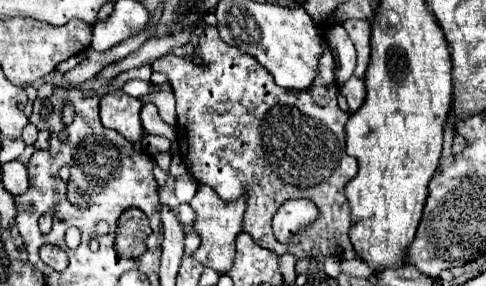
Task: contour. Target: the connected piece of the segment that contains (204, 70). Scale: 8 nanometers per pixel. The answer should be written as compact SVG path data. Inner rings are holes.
M206 26L200 36L202 64L196 66L192 58L178 58L174 54L164 56L152 64L156 72L164 72L170 78L170 86L176 96L176 140L180 156L188 166L188 172L200 182L218 192L226 202L234 202L246 196L244 232L248 232L256 244L268 248L278 255L286 253L296 258L324 260L336 256L338 260L354 260L356 252L348 240L350 230L350 208L344 196L344 186L356 176L358 162L346 154L346 132L344 126L350 118L348 112L338 108L338 84L334 78L334 56L326 50L320 58L320 74L310 90L284 90L274 84L272 76L262 68L254 56L240 52L220 40L214 26ZM308 198L320 208L320 218L292 244L281 244L272 236L272 216L286 200Z

